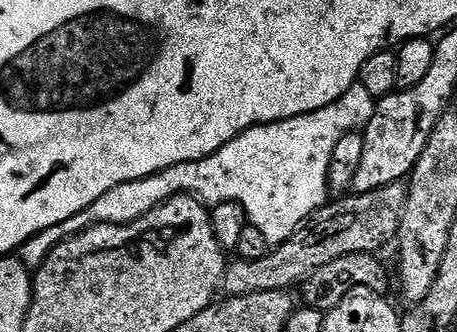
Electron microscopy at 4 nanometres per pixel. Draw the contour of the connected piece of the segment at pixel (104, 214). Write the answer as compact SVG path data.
M354 84L336 99L328 107L320 107L320 111L312 111L308 115L296 115L292 119L284 119L267 125L253 125L248 131L244 131L232 143L224 143L220 151L208 155L199 161L188 163L176 163L176 167L168 167L159 173L148 175L144 179L132 179L128 183L120 183L120 187L112 187L112 191L104 191L92 207L88 207L83 213L72 215L72 219L64 219L56 227L48 227L40 231L32 239L23 243L20 250L20 259L27 269L36 271L44 263L44 259L61 241L68 237L77 237L79 233L89 229L91 225L123 225L132 223L148 211L152 211L157 205L162 205L168 199L189 195L197 197L203 205L213 207L220 203L239 201L246 212L249 224L254 225L264 234L264 239L273 247L283 245L296 230L301 229L310 217L321 209L328 201L326 180L328 179L328 163L332 160L332 151L336 143L345 133L356 133L365 130L366 125L372 119L376 99L368 95L364 86Z

